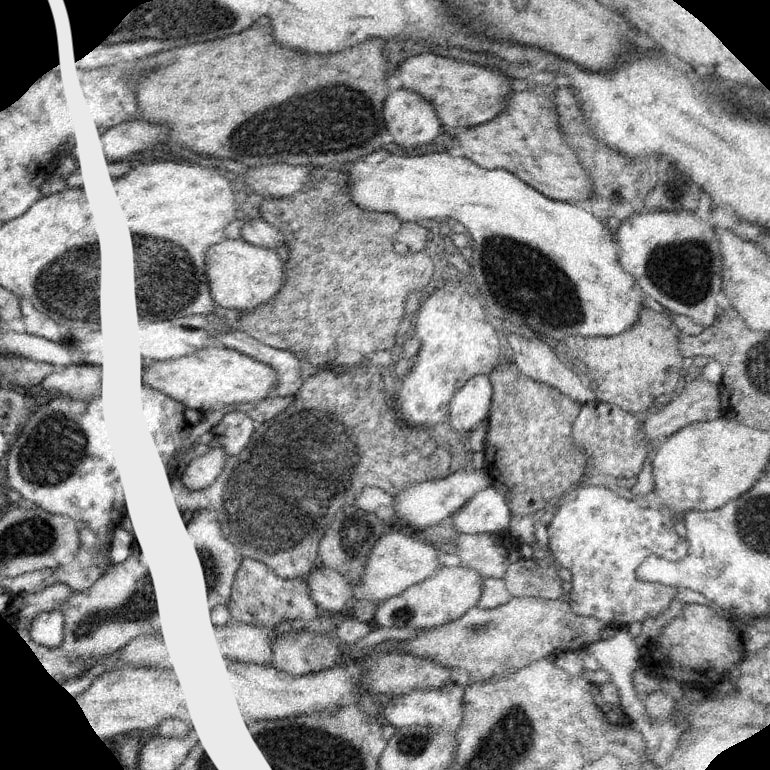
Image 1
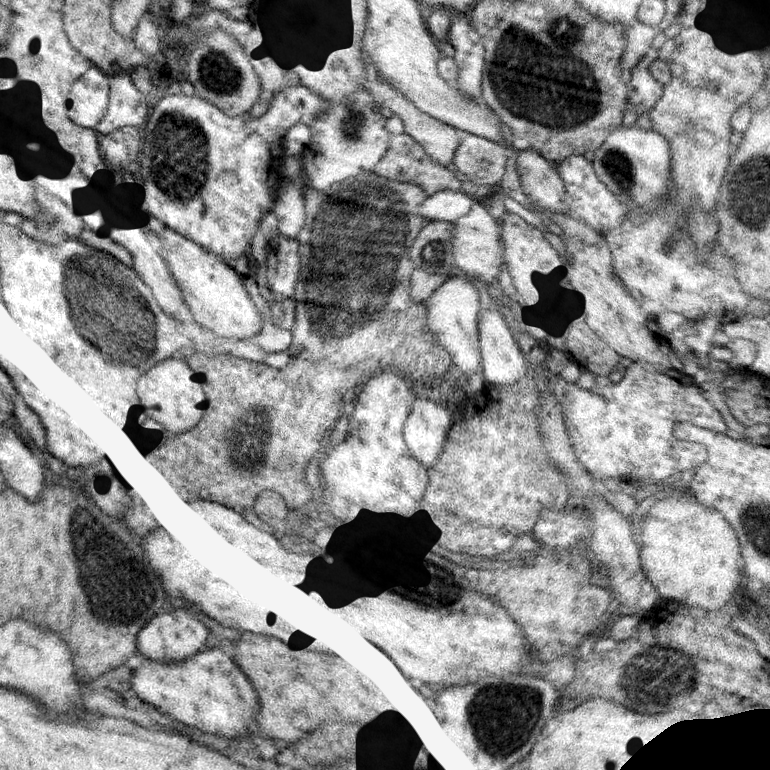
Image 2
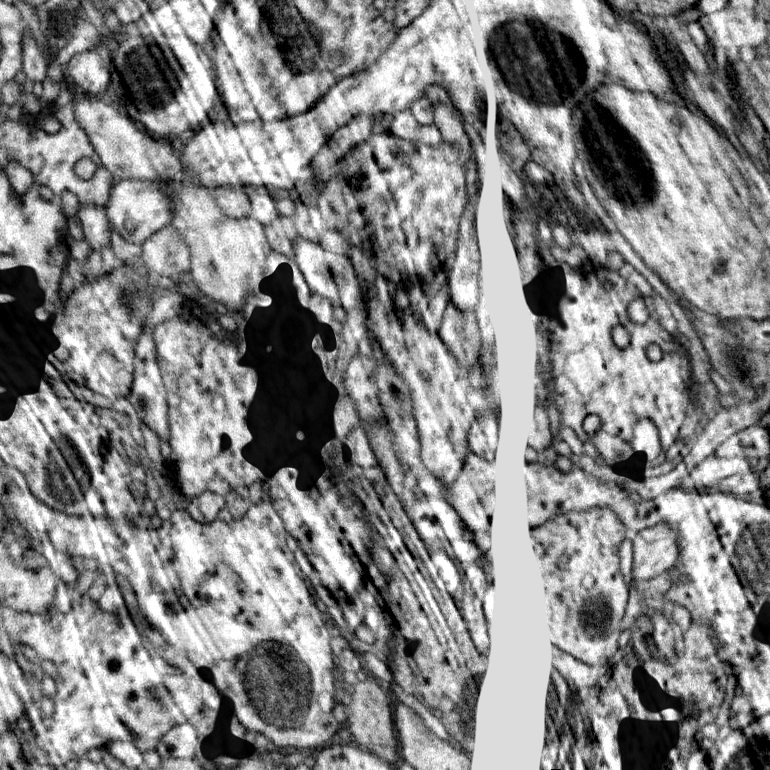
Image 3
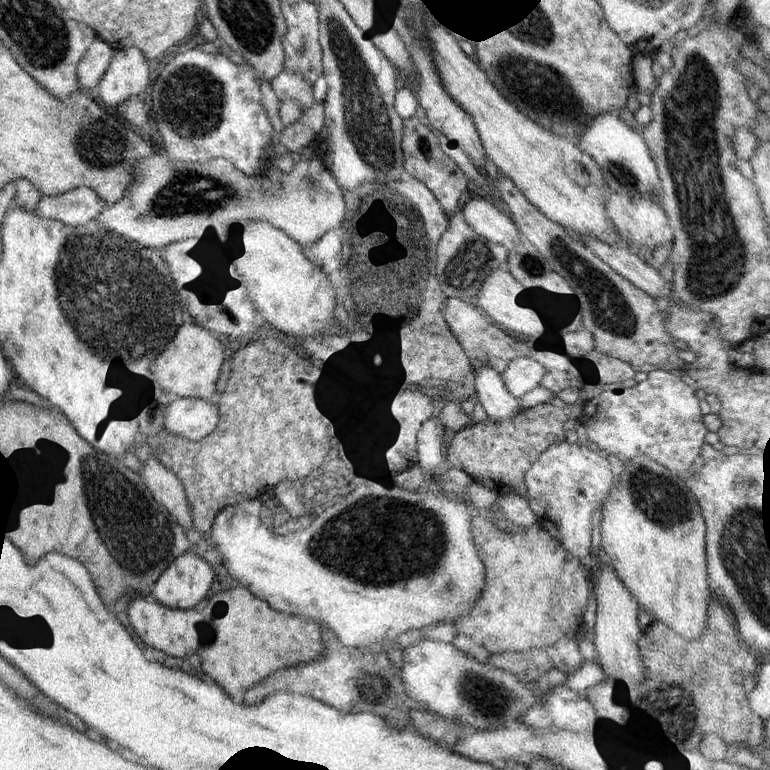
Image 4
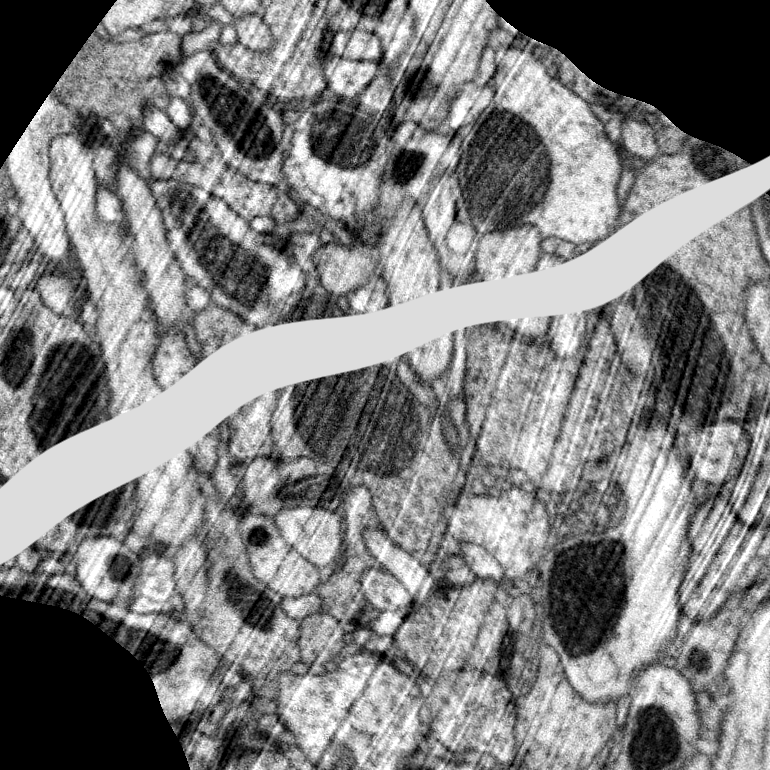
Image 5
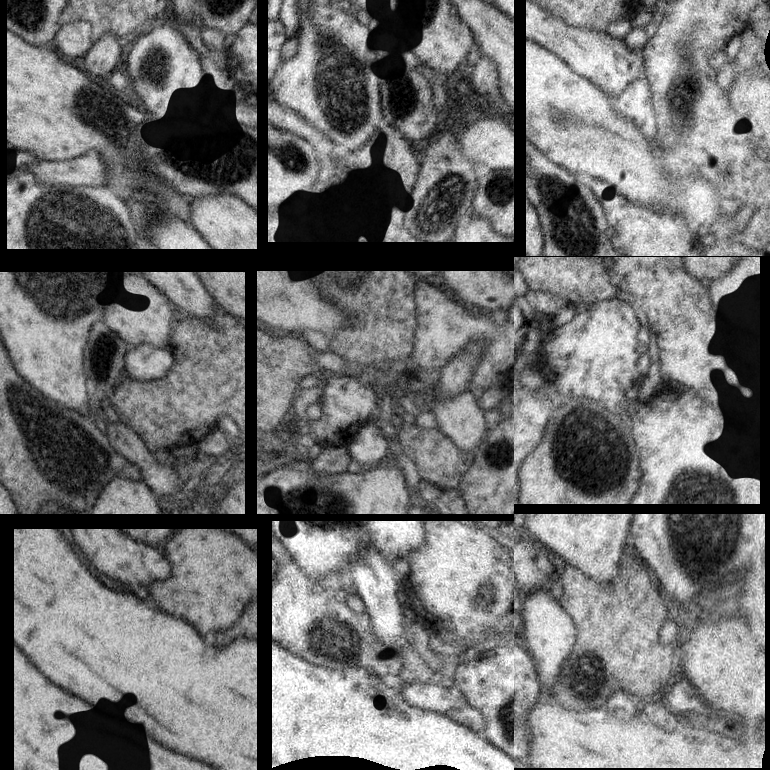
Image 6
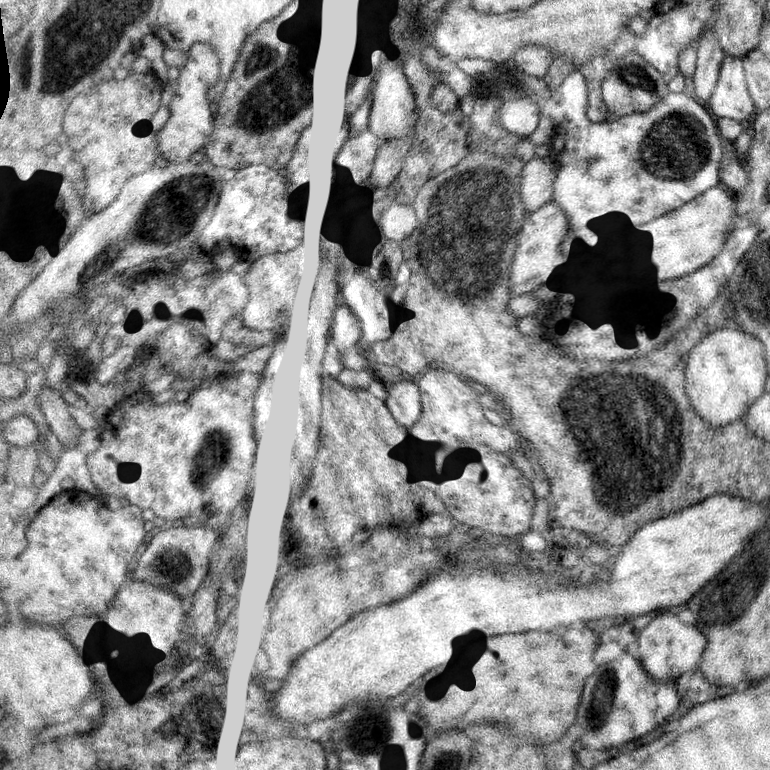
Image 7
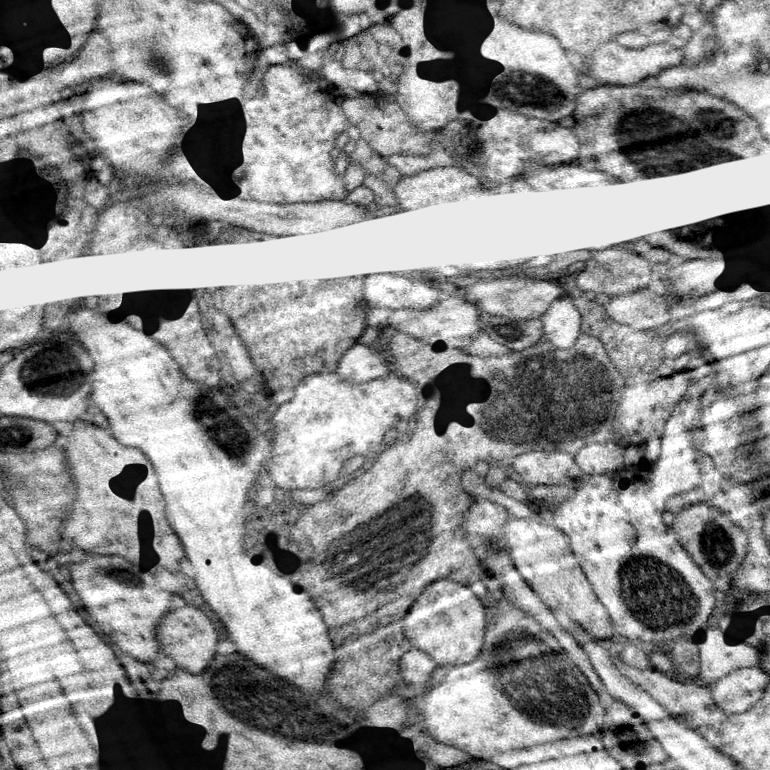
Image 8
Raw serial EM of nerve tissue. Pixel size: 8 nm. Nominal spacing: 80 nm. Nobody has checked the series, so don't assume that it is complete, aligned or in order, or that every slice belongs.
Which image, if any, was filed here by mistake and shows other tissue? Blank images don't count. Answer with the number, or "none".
3

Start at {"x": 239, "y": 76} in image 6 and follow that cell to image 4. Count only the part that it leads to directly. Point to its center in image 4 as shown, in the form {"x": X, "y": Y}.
{"x": 292, "y": 86}

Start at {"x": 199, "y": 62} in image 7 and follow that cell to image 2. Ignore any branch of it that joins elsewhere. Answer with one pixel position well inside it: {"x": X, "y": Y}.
{"x": 641, "y": 91}

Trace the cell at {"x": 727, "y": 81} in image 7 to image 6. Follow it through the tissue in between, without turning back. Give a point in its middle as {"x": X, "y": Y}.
{"x": 100, "y": 58}

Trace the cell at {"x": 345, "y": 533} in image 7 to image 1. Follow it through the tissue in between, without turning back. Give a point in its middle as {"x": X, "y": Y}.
{"x": 529, "y": 444}

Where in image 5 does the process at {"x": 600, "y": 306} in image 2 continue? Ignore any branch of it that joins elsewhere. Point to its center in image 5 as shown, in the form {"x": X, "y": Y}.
{"x": 240, "y": 617}

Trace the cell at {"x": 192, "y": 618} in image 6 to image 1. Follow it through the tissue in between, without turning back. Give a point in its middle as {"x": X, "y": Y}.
{"x": 524, "y": 140}

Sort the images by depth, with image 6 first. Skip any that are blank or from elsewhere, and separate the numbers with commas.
6, 4, 5, 1, 2, 8, 7

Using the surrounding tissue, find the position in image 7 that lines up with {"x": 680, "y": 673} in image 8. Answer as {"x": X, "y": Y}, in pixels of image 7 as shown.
{"x": 747, "y": 140}

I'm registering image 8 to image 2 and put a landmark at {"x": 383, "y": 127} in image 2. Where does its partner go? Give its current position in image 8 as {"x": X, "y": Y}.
{"x": 665, "y": 365}

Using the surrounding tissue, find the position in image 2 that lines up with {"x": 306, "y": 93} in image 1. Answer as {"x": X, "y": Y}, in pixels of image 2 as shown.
{"x": 85, "y": 586}

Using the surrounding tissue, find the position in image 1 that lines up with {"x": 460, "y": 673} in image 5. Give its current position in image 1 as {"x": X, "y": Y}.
{"x": 570, "y": 453}

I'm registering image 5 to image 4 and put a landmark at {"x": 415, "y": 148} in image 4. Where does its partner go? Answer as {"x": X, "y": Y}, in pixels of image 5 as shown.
{"x": 225, "y": 332}

